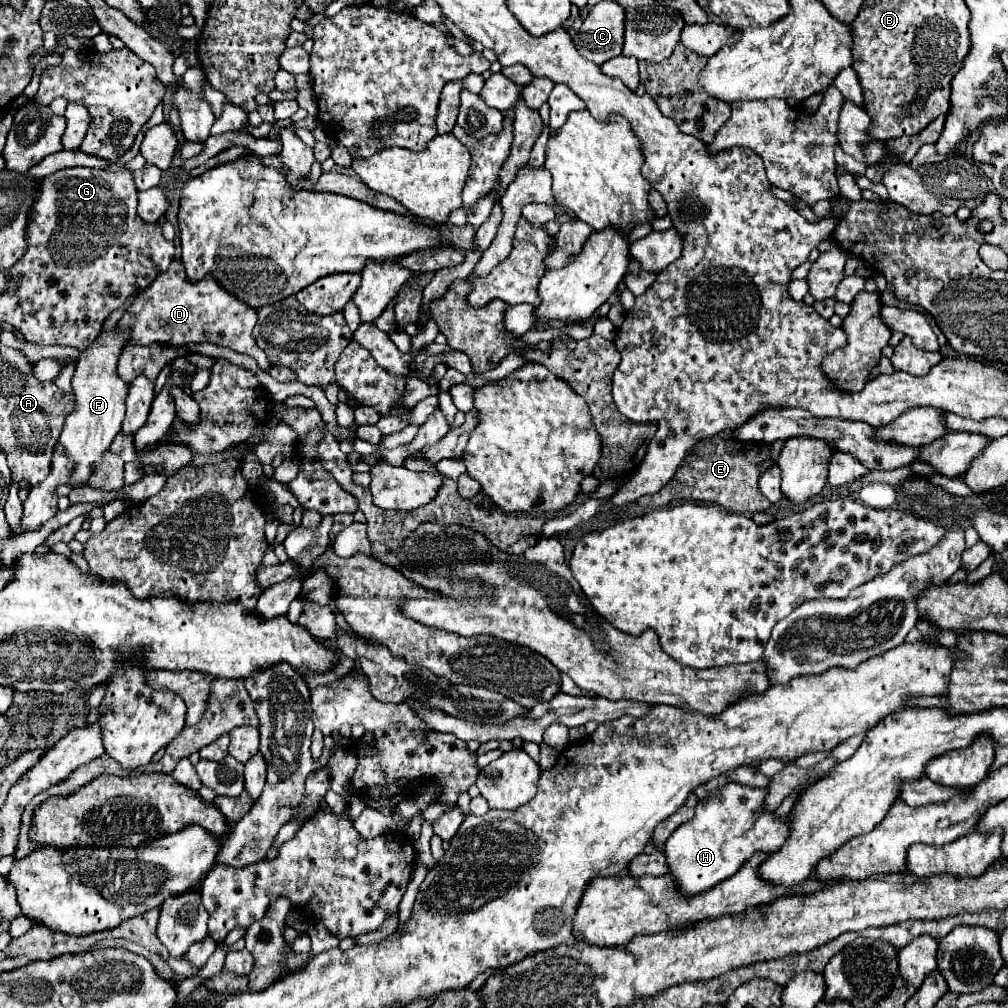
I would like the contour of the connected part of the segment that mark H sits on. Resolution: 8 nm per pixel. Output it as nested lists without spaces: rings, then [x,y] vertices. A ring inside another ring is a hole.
[[[729,783],[713,797],[699,801],[699,805],[695,807],[695,817],[691,821],[679,825],[669,835],[669,839],[663,845],[663,853],[667,859],[667,867],[669,867],[667,873],[673,877],[675,889],[679,895],[691,897],[691,895],[709,891],[717,883],[735,875],[755,853],[771,855],[771,853],[775,853],[775,849],[779,849],[779,845],[783,845],[783,841],[787,839],[787,817],[777,819],[775,813],[769,813],[769,811],[755,813],[761,809],[765,795],[767,795],[767,789],[753,789],[747,785]]]

